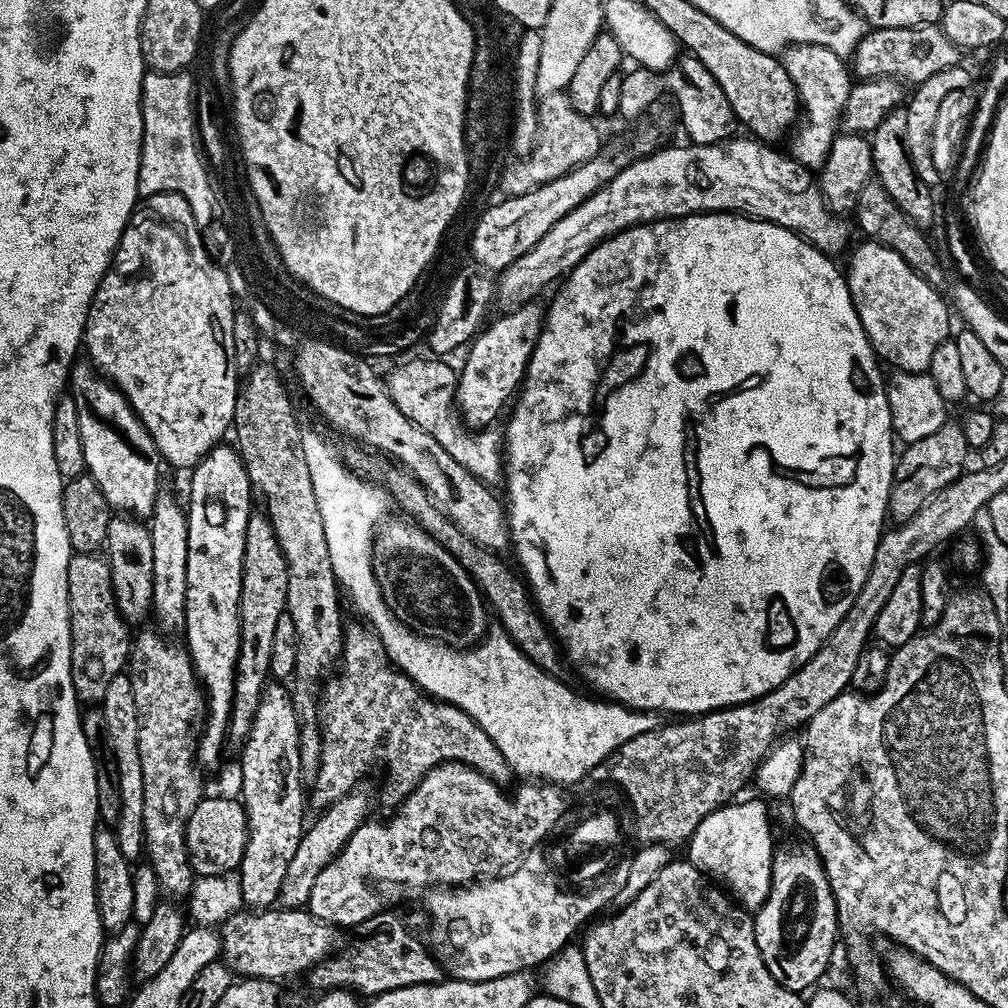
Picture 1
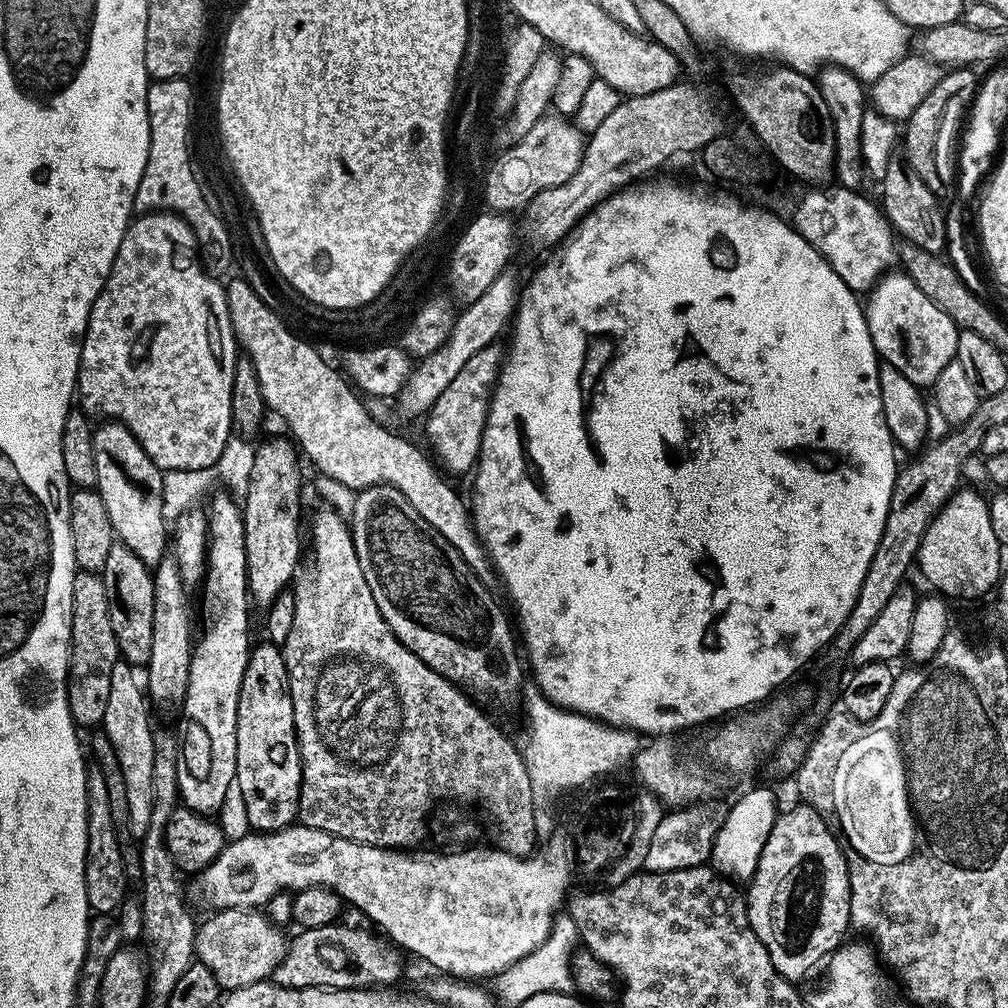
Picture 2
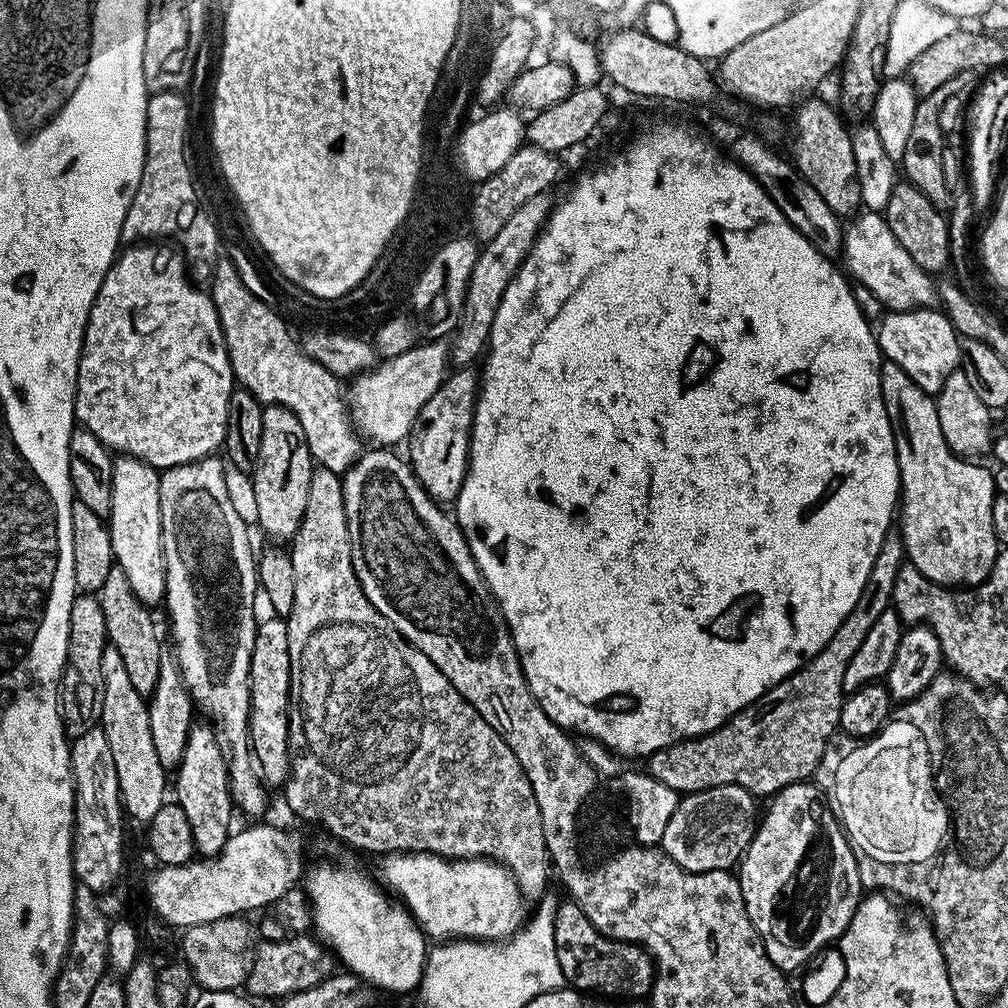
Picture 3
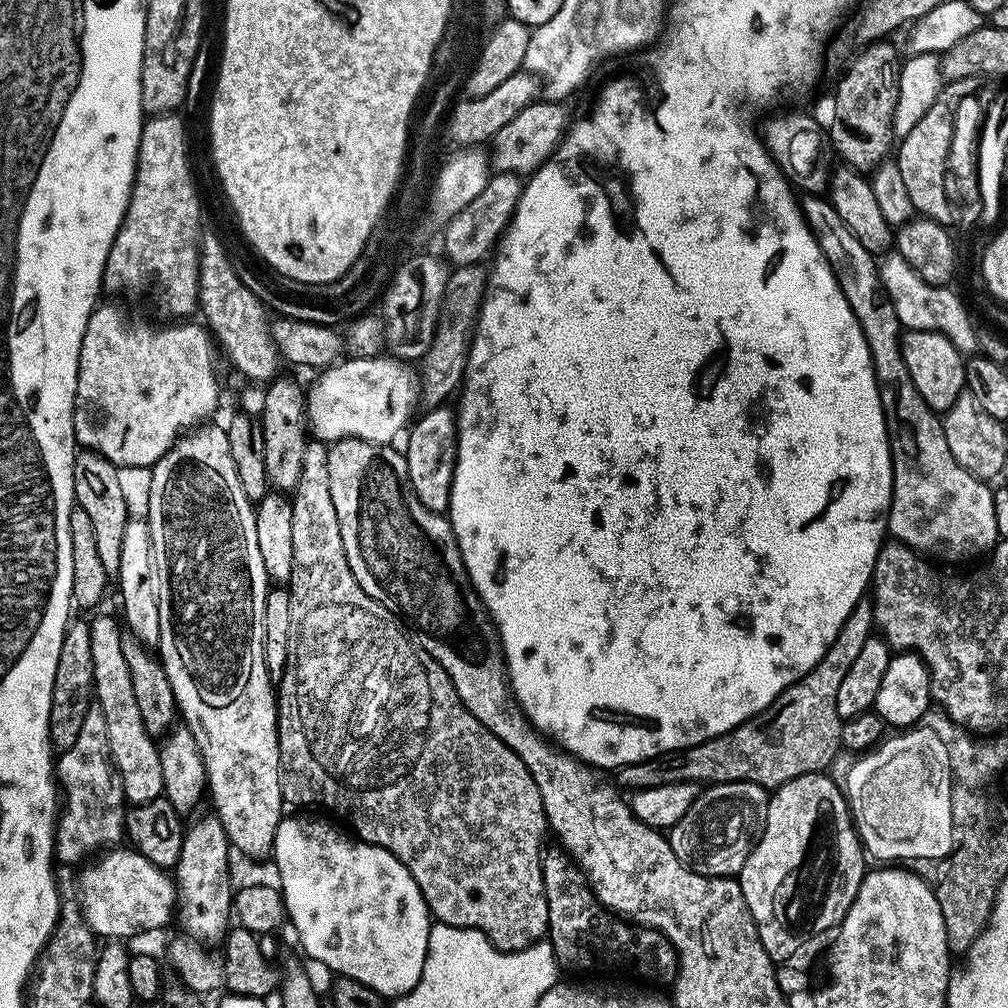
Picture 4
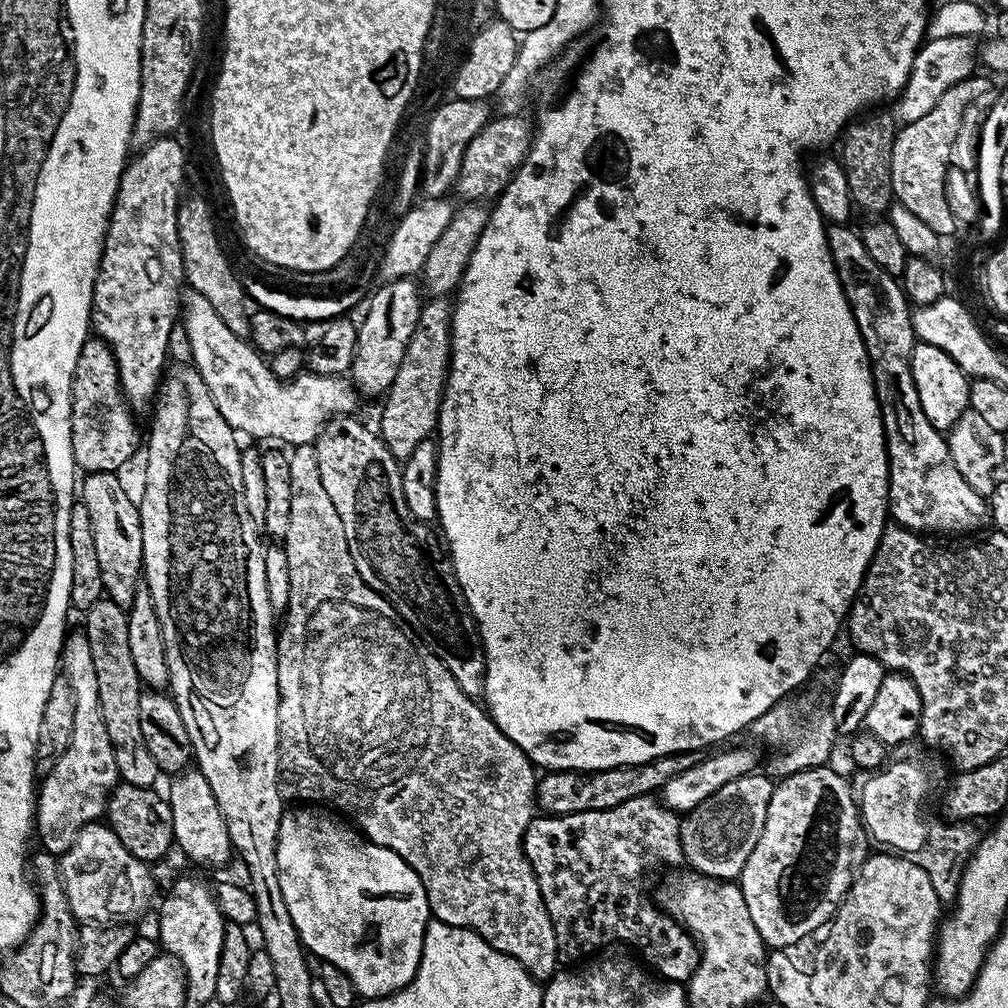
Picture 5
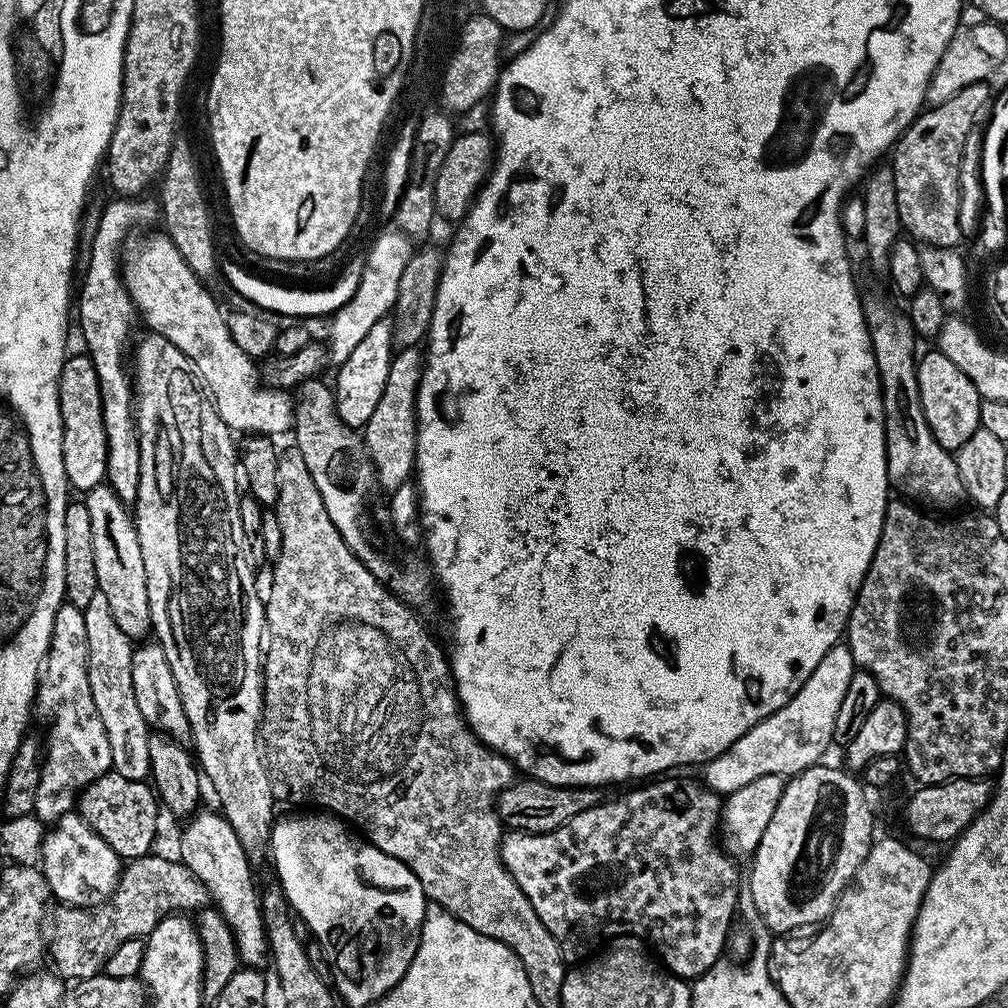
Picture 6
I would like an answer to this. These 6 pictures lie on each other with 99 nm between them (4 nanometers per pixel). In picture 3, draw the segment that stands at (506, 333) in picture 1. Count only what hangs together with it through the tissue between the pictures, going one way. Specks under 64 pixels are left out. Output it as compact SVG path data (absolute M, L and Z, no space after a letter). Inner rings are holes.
M460 366L449 371L438 390L430 394L430 402L422 406L411 432L408 433L407 459L412 473L424 488L424 493L441 506L455 505L462 490L464 475L468 472L468 444L472 441L472 419L476 409L477 391L478 372L475 367Z

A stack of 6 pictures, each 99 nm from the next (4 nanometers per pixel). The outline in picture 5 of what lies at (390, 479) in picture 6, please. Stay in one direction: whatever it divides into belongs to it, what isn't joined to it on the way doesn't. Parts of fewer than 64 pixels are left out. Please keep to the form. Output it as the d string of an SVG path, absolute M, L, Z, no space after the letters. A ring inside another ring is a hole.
M433 296L421 307L418 326L410 336L406 354L402 354L398 374L394 374L394 382L383 397L378 435L398 462L410 458L414 446L435 433L436 415L440 412L444 383L448 381L448 363L452 360L453 305L448 296Z

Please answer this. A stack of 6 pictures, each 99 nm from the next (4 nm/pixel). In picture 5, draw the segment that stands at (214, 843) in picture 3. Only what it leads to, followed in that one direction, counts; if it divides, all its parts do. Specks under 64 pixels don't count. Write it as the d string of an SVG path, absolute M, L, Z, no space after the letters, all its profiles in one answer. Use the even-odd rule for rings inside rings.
M196 876L178 877L168 897L160 904L158 944L167 955L175 956L183 966L188 981L186 1000L189 1005L204 1004L215 997L225 923L212 896L212 888L204 885Z

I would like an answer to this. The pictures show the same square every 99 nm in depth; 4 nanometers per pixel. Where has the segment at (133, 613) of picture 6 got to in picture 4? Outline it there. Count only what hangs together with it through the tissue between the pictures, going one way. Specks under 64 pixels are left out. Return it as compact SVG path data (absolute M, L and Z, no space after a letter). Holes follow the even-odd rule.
M87 450L77 451L76 461L72 465L75 503L82 510L86 510L86 515L94 526L94 538L97 540L102 566L106 566L106 574L109 578L119 577L122 562L122 530L126 530L126 522L130 519L128 500L124 497L123 486L120 485L121 473L106 457Z

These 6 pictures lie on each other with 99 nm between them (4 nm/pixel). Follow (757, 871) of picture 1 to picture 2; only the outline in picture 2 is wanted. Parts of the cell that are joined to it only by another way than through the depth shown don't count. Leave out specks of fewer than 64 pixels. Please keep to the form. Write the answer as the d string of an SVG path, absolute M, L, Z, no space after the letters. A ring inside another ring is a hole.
M750 789L733 808L727 811L724 824L712 843L711 867L733 882L751 881L754 870L758 866L758 858L762 854L762 846L766 846L766 838L770 838L770 830L774 826L777 815L776 796L770 789Z

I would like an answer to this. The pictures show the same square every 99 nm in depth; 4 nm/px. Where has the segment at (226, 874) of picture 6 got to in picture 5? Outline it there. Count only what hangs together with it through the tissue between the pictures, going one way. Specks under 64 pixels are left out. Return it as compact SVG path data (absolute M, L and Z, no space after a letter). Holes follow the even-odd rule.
M189 767L173 775L171 780L172 785L166 791L166 799L172 815L172 839L175 847L181 848L196 864L224 864L228 859L233 859L234 849L226 818L222 818L218 798L214 798L214 790L210 790L210 782L206 782L200 769Z

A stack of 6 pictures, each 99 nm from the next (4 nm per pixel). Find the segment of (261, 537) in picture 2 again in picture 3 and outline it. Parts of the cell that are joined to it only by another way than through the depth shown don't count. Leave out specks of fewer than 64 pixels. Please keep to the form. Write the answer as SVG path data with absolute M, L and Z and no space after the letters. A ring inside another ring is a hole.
M280 404L267 405L262 414L258 458L250 475L255 501L258 502L258 528L273 536L276 539L273 541L291 541L299 530L300 520L306 514L306 498L310 498L313 471L314 461L306 442L306 432L296 415Z

